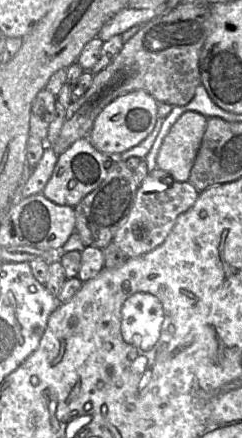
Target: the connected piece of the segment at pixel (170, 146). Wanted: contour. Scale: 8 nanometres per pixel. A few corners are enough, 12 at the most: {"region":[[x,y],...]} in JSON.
{"region":[[183,113],[162,142],[157,168],[188,181],[207,118]]}

